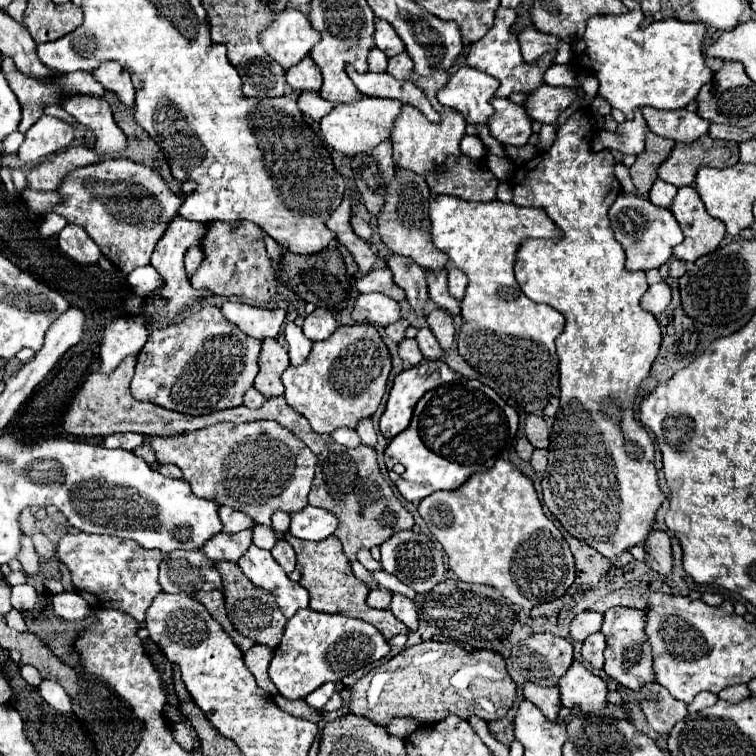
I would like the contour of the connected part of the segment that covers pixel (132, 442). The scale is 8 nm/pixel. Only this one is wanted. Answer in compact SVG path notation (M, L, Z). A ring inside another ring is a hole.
M112 434L104 438L106 448L122 448L122 450L136 450L144 442L144 436L140 434Z

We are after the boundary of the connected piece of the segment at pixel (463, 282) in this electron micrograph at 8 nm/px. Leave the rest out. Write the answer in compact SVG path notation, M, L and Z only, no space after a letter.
M450 268L448 270L448 290L454 298L462 300L464 292L466 292L466 286L468 286L468 276L462 272L462 270L456 270L456 268Z

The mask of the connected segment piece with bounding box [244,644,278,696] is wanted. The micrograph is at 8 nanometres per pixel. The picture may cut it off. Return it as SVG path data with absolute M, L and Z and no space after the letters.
M254 644L246 654L244 654L244 662L246 662L246 668L254 674L256 682L260 688L264 688L268 694L278 694L276 686L272 684L270 676L268 676L268 664L274 656L274 650L268 648L268 646L262 646L262 644Z

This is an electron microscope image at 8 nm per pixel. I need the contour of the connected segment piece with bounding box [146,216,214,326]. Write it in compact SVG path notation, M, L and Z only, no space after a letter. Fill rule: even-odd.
M178 216L176 220L170 222L166 234L164 234L164 236L160 238L160 242L156 244L150 264L152 264L152 266L156 268L156 272L162 276L162 288L158 288L156 292L150 292L150 294L146 296L146 300L152 302L154 298L164 298L164 300L168 300L168 304L166 304L166 308L162 308L162 310L148 308L148 324L150 324L150 326L170 324L178 314L182 314L184 310L188 310L188 308L194 306L196 302L202 302L202 300L214 296L212 290L194 290L192 284L190 284L190 278L188 278L186 270L184 270L184 252L186 252L190 246L202 242L202 238L204 238L204 224L200 224L200 222L188 222L188 220L184 220L182 216Z

